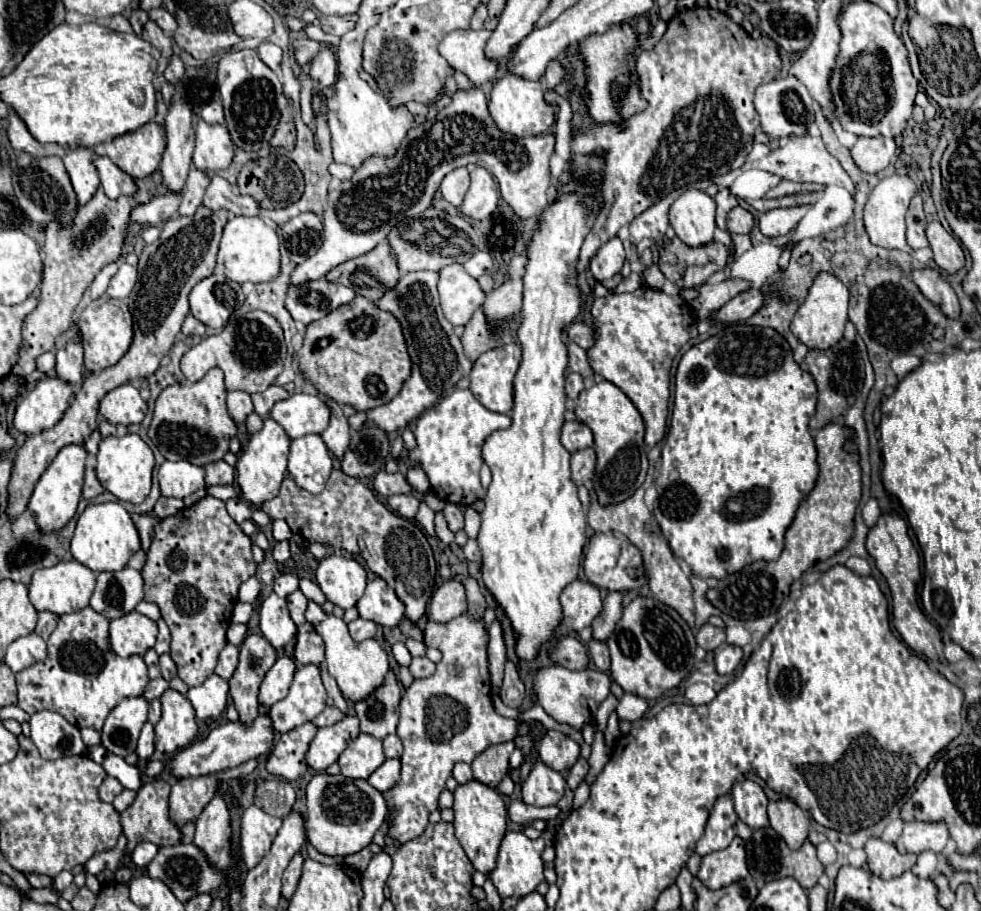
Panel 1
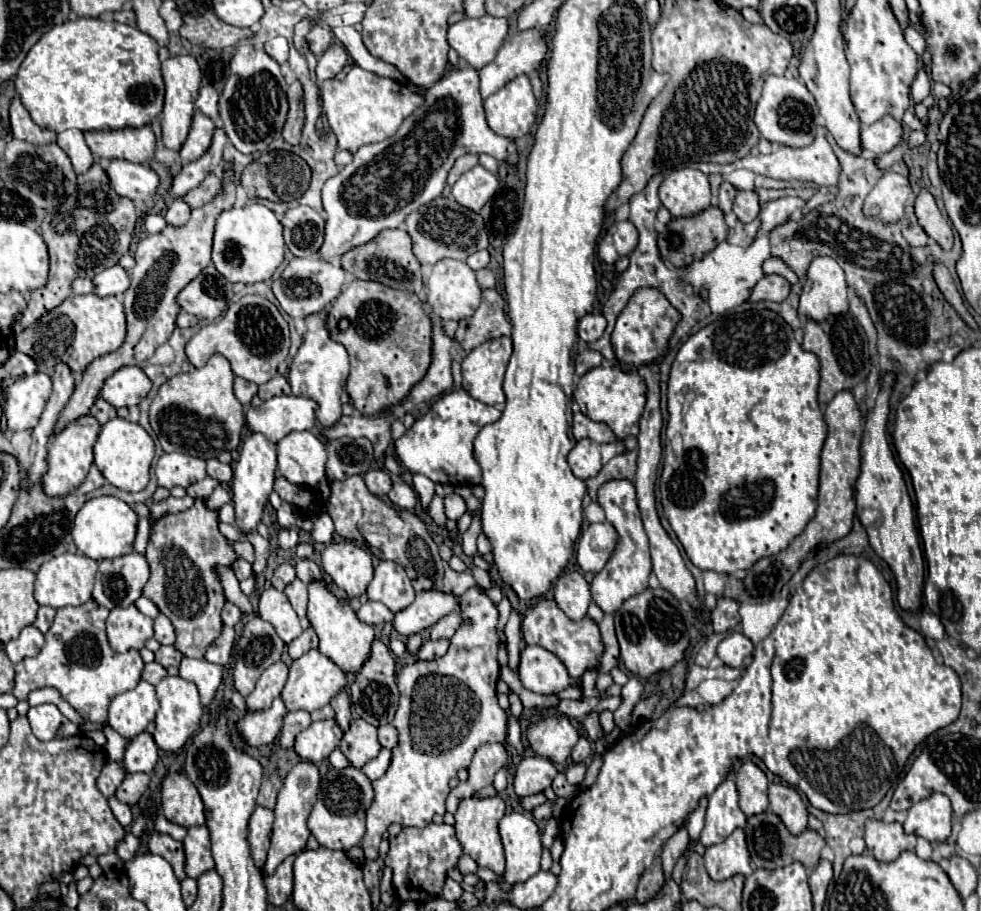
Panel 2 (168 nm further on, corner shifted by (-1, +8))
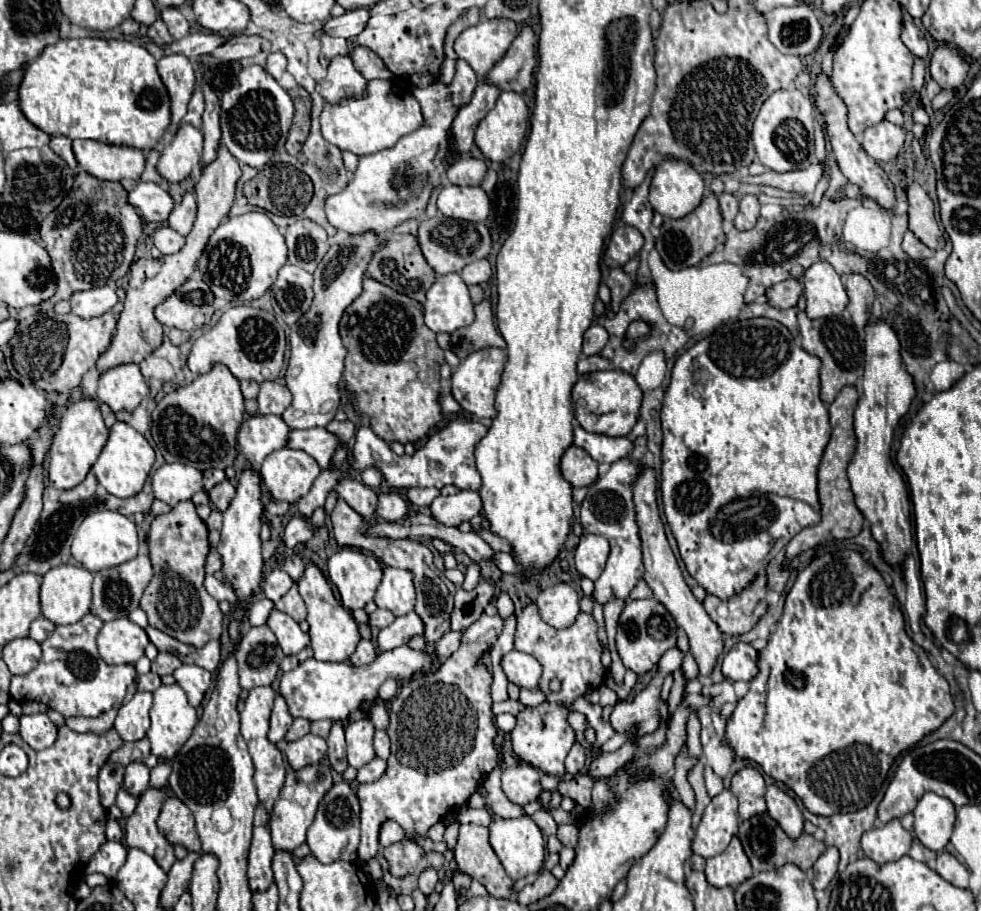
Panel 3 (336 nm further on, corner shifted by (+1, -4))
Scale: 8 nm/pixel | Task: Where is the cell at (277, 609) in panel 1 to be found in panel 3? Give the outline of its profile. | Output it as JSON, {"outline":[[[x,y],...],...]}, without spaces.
{"outline":[[[276,608],[270,612],[266,624],[268,624],[268,626],[272,628],[272,632],[276,634],[278,644],[280,644],[280,648],[284,650],[286,656],[288,656],[288,654],[298,654],[304,646],[310,644],[308,634],[304,634],[304,632],[300,630],[300,626],[298,626],[288,614],[284,614],[284,612],[276,610]]]}

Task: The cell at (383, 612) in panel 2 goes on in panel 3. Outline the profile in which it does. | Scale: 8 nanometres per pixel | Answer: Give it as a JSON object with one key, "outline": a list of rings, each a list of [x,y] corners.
{"outline":[[[376,608],[370,616],[368,616],[368,626],[370,628],[386,628],[390,622],[394,622],[394,614],[390,610],[380,610]]]}

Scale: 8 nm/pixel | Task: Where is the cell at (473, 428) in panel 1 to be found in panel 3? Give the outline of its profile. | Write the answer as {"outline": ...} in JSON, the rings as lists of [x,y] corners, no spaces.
{"outline":[[[458,416],[448,422],[444,428],[428,436],[426,444],[416,448],[412,456],[396,456],[388,442],[378,438],[368,426],[360,426],[356,432],[356,444],[352,448],[352,466],[358,470],[366,470],[368,466],[378,466],[380,472],[386,476],[388,484],[394,488],[444,488],[448,484],[458,486],[460,490],[480,490],[480,476],[474,466],[474,446],[482,440],[488,426],[472,420],[468,416]]]}

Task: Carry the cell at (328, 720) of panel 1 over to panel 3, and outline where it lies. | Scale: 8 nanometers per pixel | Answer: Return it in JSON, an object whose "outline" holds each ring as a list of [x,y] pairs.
{"outline":[[[316,720],[316,722],[310,724],[310,732],[316,734],[316,736],[322,736],[322,738],[328,738],[330,726],[332,726],[330,720]]]}

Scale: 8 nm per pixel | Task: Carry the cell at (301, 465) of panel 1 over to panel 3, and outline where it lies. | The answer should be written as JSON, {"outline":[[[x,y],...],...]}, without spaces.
{"outline":[[[288,446],[266,456],[260,468],[262,482],[270,490],[270,494],[276,500],[290,504],[310,492],[318,474],[320,466],[312,456]]]}

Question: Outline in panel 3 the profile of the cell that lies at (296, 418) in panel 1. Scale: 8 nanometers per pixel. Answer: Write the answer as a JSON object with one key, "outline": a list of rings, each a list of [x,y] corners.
{"outline":[[[250,416],[242,422],[238,430],[238,444],[252,468],[260,468],[260,464],[270,452],[286,446],[290,430],[292,428],[286,426],[282,416]]]}

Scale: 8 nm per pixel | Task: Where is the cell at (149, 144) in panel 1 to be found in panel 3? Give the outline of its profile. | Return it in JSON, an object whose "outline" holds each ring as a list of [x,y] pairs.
{"outline":[[[74,140],[72,150],[82,170],[100,180],[140,180],[146,156],[142,150],[132,146],[114,146],[96,140]]]}

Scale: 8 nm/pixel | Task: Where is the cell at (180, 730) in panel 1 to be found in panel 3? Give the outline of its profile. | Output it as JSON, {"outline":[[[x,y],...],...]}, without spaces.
{"outline":[[[172,684],[172,686],[160,686],[154,692],[154,706],[150,710],[150,720],[152,720],[152,726],[148,730],[148,740],[152,744],[152,754],[162,760],[172,760],[190,738],[198,722],[198,716],[196,716],[196,710],[188,704],[184,690],[178,684]]]}

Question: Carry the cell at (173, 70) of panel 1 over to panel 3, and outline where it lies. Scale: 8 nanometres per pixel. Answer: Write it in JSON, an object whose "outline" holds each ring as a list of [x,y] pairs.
{"outline":[[[160,18],[150,26],[148,38],[150,38],[152,42],[160,44],[160,46],[170,46],[170,42],[172,42],[172,36],[168,34],[168,30],[166,30],[166,26],[164,26],[164,22],[162,22]]]}

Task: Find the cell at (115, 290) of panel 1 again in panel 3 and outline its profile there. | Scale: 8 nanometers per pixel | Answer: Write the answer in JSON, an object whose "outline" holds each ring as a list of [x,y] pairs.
{"outline":[[[102,286],[86,292],[76,292],[70,298],[70,304],[72,304],[72,312],[78,314],[80,318],[94,318],[112,310],[118,304],[118,296],[114,288]]]}

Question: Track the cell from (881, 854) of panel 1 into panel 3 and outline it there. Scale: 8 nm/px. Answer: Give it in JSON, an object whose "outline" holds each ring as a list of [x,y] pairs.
{"outline":[[[890,820],[882,828],[872,828],[862,834],[862,850],[876,864],[894,862],[910,852],[912,834],[898,820]]]}

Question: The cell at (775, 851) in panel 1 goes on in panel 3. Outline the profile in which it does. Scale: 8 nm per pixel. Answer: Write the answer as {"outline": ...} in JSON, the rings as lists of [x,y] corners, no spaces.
{"outline":[[[760,814],[754,816],[746,822],[740,824],[740,832],[738,838],[746,850],[746,856],[750,858],[750,864],[756,872],[768,872],[768,870],[776,870],[784,864],[796,864],[800,870],[810,870],[810,866],[814,866],[814,862],[824,854],[826,846],[824,842],[818,842],[816,838],[812,838],[810,834],[802,834],[800,838],[792,840],[786,836],[786,832],[768,816],[768,814]]]}

